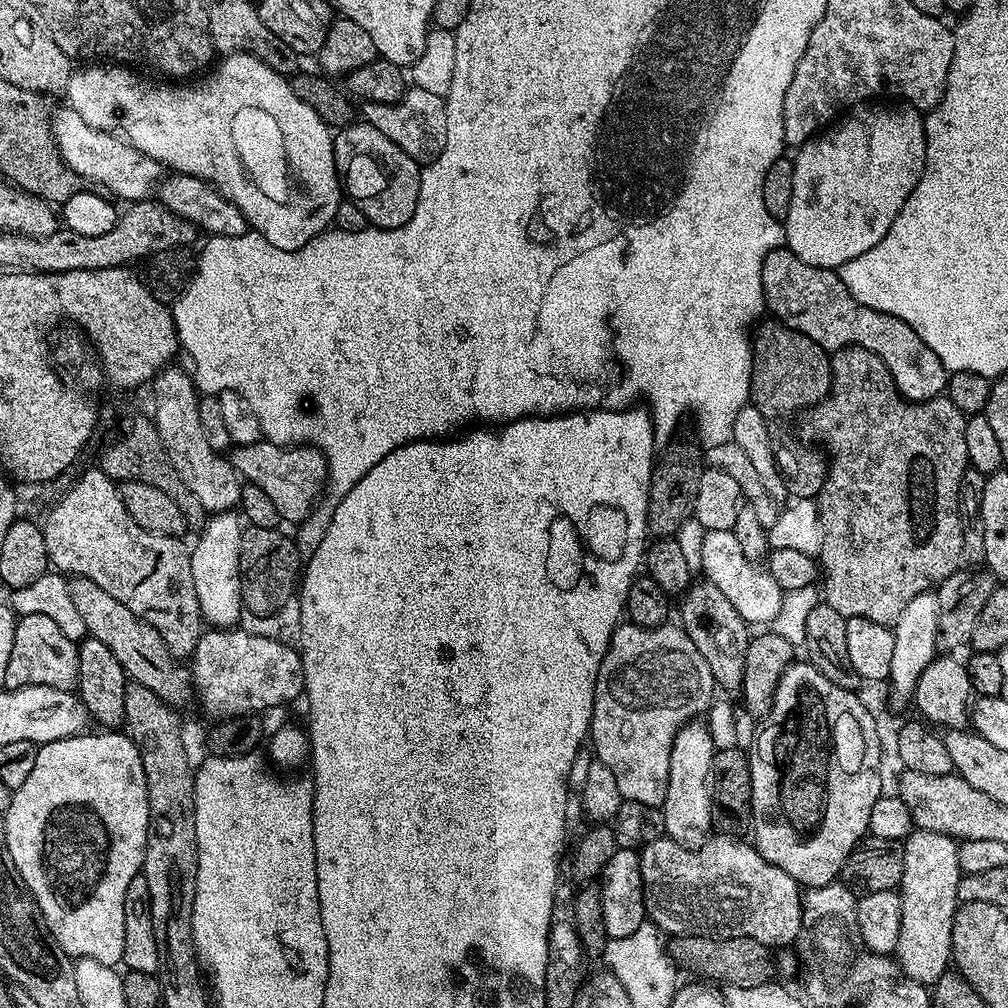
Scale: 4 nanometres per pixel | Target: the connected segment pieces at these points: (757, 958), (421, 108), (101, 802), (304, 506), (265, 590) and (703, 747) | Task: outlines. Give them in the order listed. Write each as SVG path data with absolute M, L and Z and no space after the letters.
M674 936L667 941L668 954L681 969L689 968L692 972L697 972L697 977L705 981L721 980L721 985L732 985L734 987L754 987L762 986L771 981L778 972L778 960L773 949L762 942L754 942L754 938L726 938L721 940L715 936Z
M412 86L405 90L402 98L394 104L383 104L373 100L365 103L363 108L363 123L374 126L374 130L382 130L382 134L386 134L390 142L406 150L410 158L414 158L417 162L431 162L442 154L442 146L446 146L445 97L430 94L430 90Z
M96 730L93 736L81 734L67 736L49 744L37 747L34 768L26 777L26 782L12 793L10 806L2 813L4 828L2 835L6 838L6 846L10 858L14 858L14 866L20 875L20 882L32 893L38 910L48 927L48 935L52 937L57 949L67 956L85 960L94 958L94 962L102 962L113 966L123 961L122 938L124 937L124 903L126 902L126 886L135 876L141 875L144 866L144 851L148 837L148 791L146 790L146 774L142 770L140 751L136 749L136 741L131 735L123 736L120 730Z
M261 438L256 444L241 444L230 454L232 465L247 483L258 486L278 506L281 521L303 522L325 495L328 483L328 463L319 448L271 444Z
M245 527L241 534L240 542L240 603L243 611L254 614L274 616L281 608L289 607L291 598L298 588L298 581L302 576L302 556L298 551L298 544L280 528L254 528Z
M703 719L689 720L678 730L670 752L670 778L662 805L667 839L696 846L709 835L708 828L713 827L711 778L716 751L710 730Z

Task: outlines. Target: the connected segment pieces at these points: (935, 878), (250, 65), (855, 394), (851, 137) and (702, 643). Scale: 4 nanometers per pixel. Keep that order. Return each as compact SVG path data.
M916 830L902 845L904 869L898 887L902 922L894 956L904 975L931 986L943 972L949 971L952 958L952 920L956 917L956 887L962 875L958 844L941 832Z
M234 52L225 55L221 60L224 61L220 65L217 63L207 75L200 78L205 78L205 80L197 79L195 82L161 82L156 78L143 80L140 77L143 75L139 71L128 66L108 66L112 68L84 66L81 72L80 69L73 71L68 83L66 104L67 107L73 108L78 114L82 114L82 118L86 118L86 122L90 126L100 128L103 132L115 133L119 130L123 139L135 146L142 154L154 158L165 169L172 168L168 170L185 176L197 176L200 180L205 180L207 184L213 184L227 200L234 202L234 206L238 206L238 210L242 210L242 214L248 219L248 226L251 231L257 232L262 238L266 238L266 242L270 242L270 246L278 246L278 250L297 252L315 236L321 236L324 232L329 231L338 214L338 206L342 199L342 185L340 176L336 173L336 159L332 149L333 133L328 125L322 122L322 118L318 118L318 114L314 114L314 110L310 110L310 106L306 106L306 102L302 102L302 98L298 98L298 94L294 94L291 83L285 77L280 76L274 70L270 70L270 66L266 66L264 62L254 58L249 52Z
M849 346L831 353L830 359L832 362L832 389L820 403L811 405L803 413L803 416L805 415L805 434L810 439L817 440L817 442L812 442L823 449L830 461L828 477L818 497L822 530L821 546L818 553L818 562L822 567L822 584L824 580L822 596L827 604L834 606L834 610L838 610L838 614L842 614L845 618L849 616L870 618L870 622L882 622L892 626L902 614L902 610L906 610L906 605L912 599L918 598L918 594L933 591L946 578L950 578L955 572L961 571L964 547L962 546L958 494L964 472L970 467L966 454L966 417L964 412L958 410L958 406L954 406L954 402L950 402L947 395L944 394L935 396L932 400L919 402L904 399L896 388L896 383L886 366L886 362L882 362L882 358L878 358L878 354L874 354L870 350Z
M861 102L851 105L849 112L852 113L845 120L837 119L827 130L799 145L800 153L792 160L794 190L790 210L782 220L784 238L786 247L810 266L839 270L850 258L858 258L870 246L878 246L894 218L898 218L898 210L918 186L926 166L924 116L911 104Z
M707 580L695 581L681 597L680 626L698 652L706 658L717 687L737 693L741 686L746 650L752 637L750 626L727 600L726 594Z

